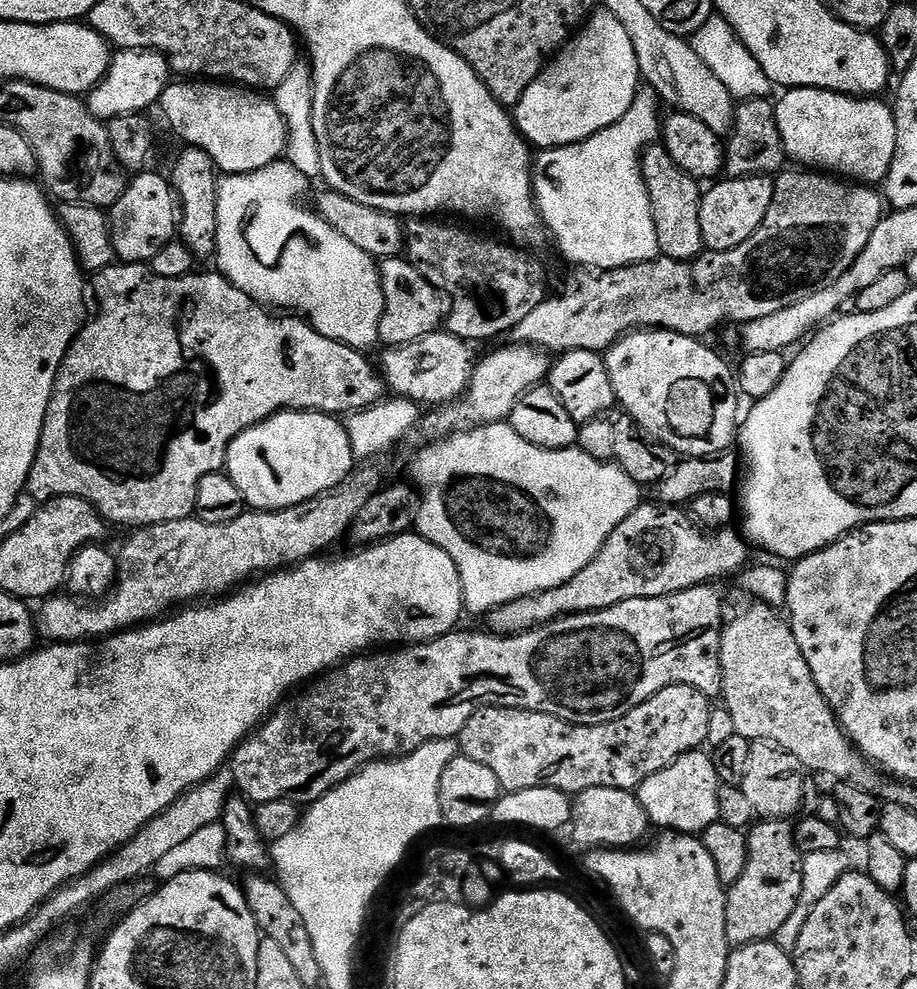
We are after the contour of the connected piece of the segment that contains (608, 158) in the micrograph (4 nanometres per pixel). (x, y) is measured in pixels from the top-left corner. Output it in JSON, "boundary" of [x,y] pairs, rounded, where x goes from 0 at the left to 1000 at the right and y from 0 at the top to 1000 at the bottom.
{"boundary":[[[699,84],[691,103],[670,127],[652,131],[643,140],[618,150],[600,150],[583,159],[580,168],[580,197],[589,211],[592,230],[606,242],[611,255],[628,267],[638,267],[646,273],[682,271],[699,267],[720,259],[718,237],[713,233],[713,220],[709,212],[709,200],[700,180],[698,159],[703,150],[716,145],[722,138],[721,102],[707,84]]]}

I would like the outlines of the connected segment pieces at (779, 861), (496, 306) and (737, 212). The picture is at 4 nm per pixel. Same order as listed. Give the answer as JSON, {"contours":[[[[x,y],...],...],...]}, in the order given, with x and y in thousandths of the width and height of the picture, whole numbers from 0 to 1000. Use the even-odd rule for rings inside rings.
{"contours":[[[[830,828],[815,842],[816,875],[809,888],[793,899],[792,948],[795,956],[808,959],[815,954],[841,951],[853,935],[866,924],[875,904],[877,866],[869,849],[870,841],[859,829]]],[[[449,220],[443,226],[443,262],[445,266],[483,295],[491,304],[491,323],[487,335],[511,346],[532,344],[535,340],[557,337],[568,320],[578,317],[595,301],[593,279],[589,271],[566,250],[557,246],[544,247],[541,243],[531,243],[510,231],[501,231],[497,226],[483,226],[480,220]]],[[[800,178],[782,181],[773,190],[763,199],[768,250],[774,255],[791,255],[809,249],[831,229],[835,212],[844,204],[846,187],[842,178]]]]}

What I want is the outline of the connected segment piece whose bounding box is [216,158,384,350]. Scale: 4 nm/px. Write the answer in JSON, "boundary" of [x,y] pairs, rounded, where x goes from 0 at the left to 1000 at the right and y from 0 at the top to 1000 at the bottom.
{"boundary":[[[310,160],[276,174],[245,177],[238,188],[236,259],[240,263],[239,274],[282,307],[326,317],[356,342],[402,354],[414,344],[414,327],[419,321],[414,272],[407,260],[390,253],[382,241],[373,241],[364,229],[357,226],[348,213],[327,207],[327,197],[335,192],[336,186],[337,179],[321,172]]]}

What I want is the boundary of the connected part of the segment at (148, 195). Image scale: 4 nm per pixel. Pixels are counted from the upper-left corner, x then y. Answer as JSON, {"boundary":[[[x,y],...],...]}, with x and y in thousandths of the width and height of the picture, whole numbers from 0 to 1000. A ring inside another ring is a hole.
{"boundary":[[[167,172],[149,174],[140,183],[140,191],[129,200],[129,204],[120,211],[120,230],[122,232],[122,248],[126,254],[126,263],[137,267],[161,267],[186,243],[194,239],[194,203],[182,177],[173,178]]]}

